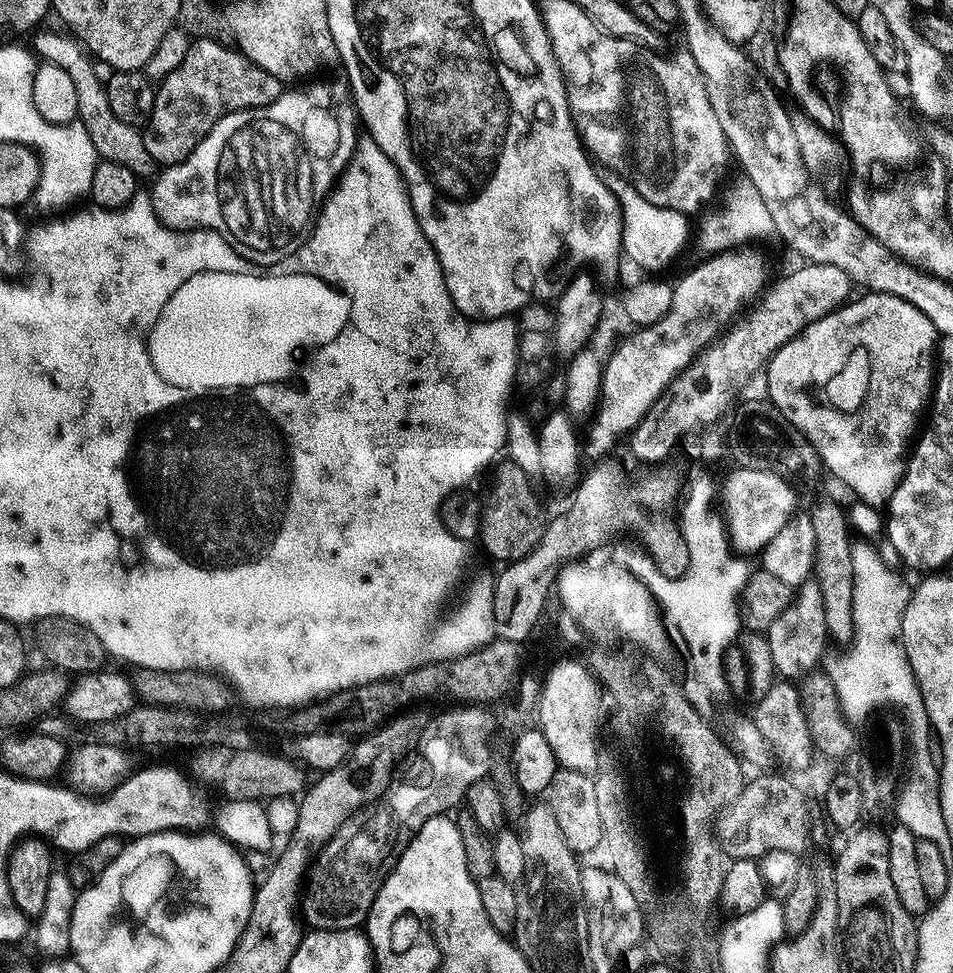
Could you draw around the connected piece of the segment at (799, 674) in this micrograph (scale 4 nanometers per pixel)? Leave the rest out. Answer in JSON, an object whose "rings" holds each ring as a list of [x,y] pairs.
{"rings":[[[809,578],[806,583],[795,589],[790,606],[778,614],[774,626],[770,626],[766,633],[770,642],[770,654],[774,657],[777,677],[785,681],[800,682],[809,672],[815,672],[821,667],[820,659],[824,656],[824,647],[830,644],[826,624],[826,602],[822,600],[822,586],[816,584],[815,579]]]}

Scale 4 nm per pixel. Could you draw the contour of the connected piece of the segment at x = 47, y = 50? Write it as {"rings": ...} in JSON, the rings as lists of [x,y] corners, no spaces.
{"rings":[[[46,30],[37,31],[32,42],[35,55],[45,63],[54,64],[68,72],[76,88],[76,100],[79,121],[86,126],[90,140],[94,143],[96,155],[99,159],[117,162],[120,166],[130,170],[138,178],[144,176],[153,177],[157,171],[156,160],[150,158],[149,151],[145,149],[143,133],[131,124],[120,121],[110,108],[109,98],[105,92],[102,80],[100,82],[89,55],[81,48],[81,45],[69,35],[64,36]]]}

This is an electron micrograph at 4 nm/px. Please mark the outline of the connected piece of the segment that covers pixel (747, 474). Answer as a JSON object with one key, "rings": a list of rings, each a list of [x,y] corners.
{"rings":[[[733,467],[731,471],[718,490],[718,504],[722,509],[731,547],[740,554],[759,553],[770,538],[774,538],[774,534],[786,526],[788,519],[796,515],[797,489],[778,478],[778,474],[769,474],[766,470]]]}

